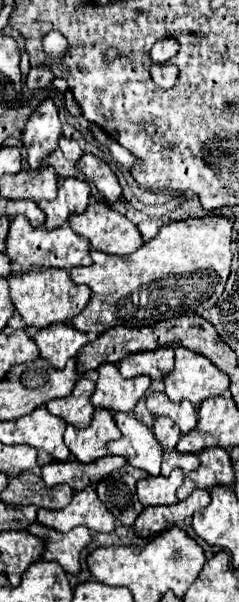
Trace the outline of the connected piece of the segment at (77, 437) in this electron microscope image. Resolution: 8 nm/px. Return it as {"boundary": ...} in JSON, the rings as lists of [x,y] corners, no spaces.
{"boundary":[[[96,409],[90,427],[76,429],[68,425],[64,433],[64,441],[70,453],[82,463],[92,463],[108,455],[106,443],[114,439],[120,439],[120,429],[116,427],[114,417],[108,409]]]}

